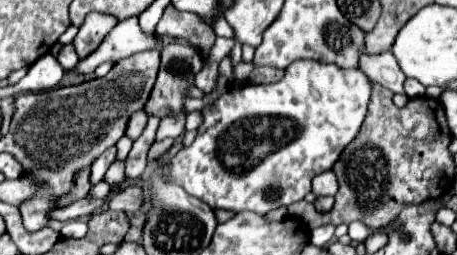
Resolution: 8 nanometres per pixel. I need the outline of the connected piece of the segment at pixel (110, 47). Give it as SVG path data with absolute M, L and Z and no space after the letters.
M130 16L130 18L122 20L118 24L118 28L114 28L110 32L110 36L106 36L106 40L98 46L96 52L92 52L88 58L78 62L76 72L92 74L94 68L106 60L122 60L136 52L152 50L154 46L156 46L156 38L142 34L142 30L138 26L138 18Z

